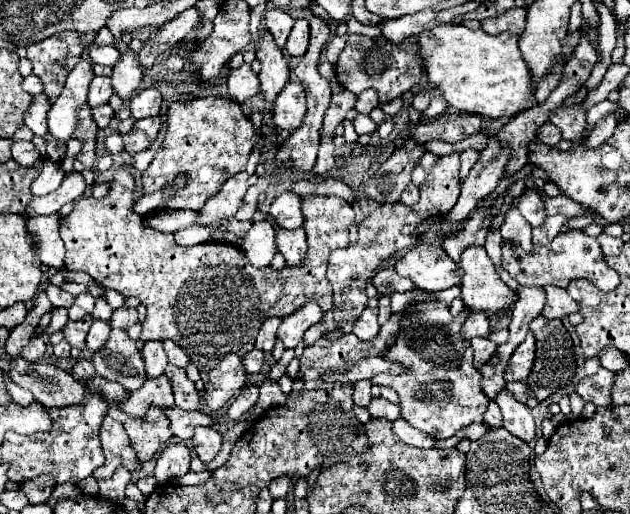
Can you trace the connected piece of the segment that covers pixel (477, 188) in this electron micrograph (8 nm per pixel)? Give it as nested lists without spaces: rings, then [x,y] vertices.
[[[495,137],[489,139],[489,147],[481,151],[479,163],[471,169],[471,173],[463,179],[461,195],[455,207],[443,217],[449,225],[457,225],[469,219],[469,213],[483,201],[487,195],[495,191],[499,181],[503,179],[503,169],[509,159],[509,149],[501,149]]]

